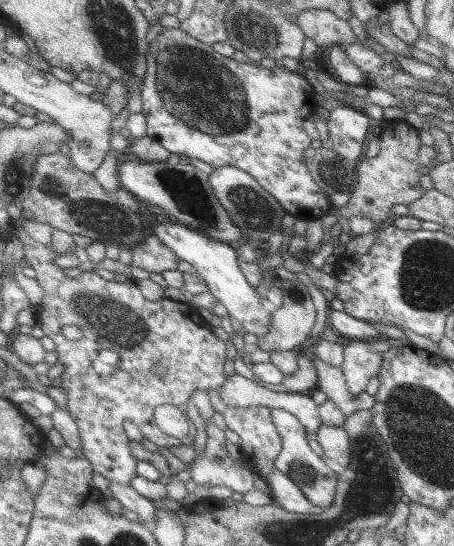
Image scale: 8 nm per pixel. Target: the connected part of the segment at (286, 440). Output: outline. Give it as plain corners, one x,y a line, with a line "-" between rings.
273,409
273,418
280,435
283,437
283,450
277,459
278,469
292,477
308,495
312,504
328,510
336,502
340,469
312,449
310,439
308,439
307,427
300,421
299,417
283,409

